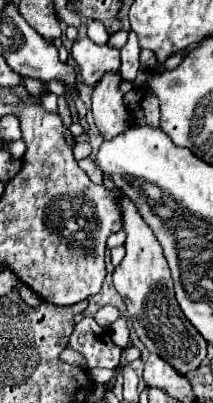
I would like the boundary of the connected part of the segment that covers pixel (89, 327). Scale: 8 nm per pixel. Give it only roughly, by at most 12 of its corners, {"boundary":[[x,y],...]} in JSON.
{"boundary":[[94,318],[76,324],[70,348],[90,368],[118,368],[120,348]]}

